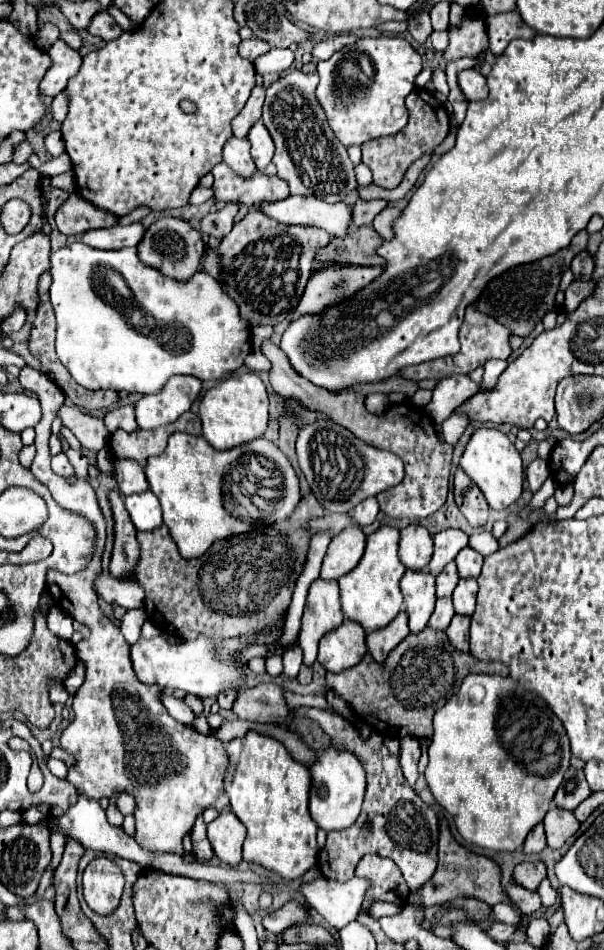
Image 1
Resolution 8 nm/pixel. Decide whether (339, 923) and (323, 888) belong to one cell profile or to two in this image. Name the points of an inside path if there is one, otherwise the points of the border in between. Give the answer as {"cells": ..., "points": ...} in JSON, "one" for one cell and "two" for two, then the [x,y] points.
{"cells":"one","points":[[331,908]]}

